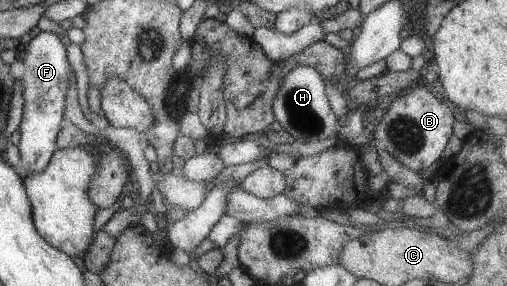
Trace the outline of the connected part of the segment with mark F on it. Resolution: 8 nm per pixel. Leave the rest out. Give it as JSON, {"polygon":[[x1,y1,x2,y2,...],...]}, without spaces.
{"polygon":[[35,31,32,33,31,39,29,40,28,44,23,46,23,60,21,60,23,63,23,75,20,79,21,85,22,85,22,114,20,117,20,122,18,123,17,130,19,132,19,143,18,143,18,153,19,153,19,161,17,163,17,166,20,169,20,176,28,176,29,174,36,174,40,171,43,171,45,169,45,166,48,164,49,158,51,155,54,154,54,151,56,150,55,147,55,140,57,137,57,134,59,133,59,130,61,129,61,126,66,122,61,115,63,115,63,101,65,101,65,91,67,89,67,73,68,69,70,68,69,64,67,63,67,59,65,58,65,45,61,43,61,41,58,38,57,34,53,34,49,31]]}

